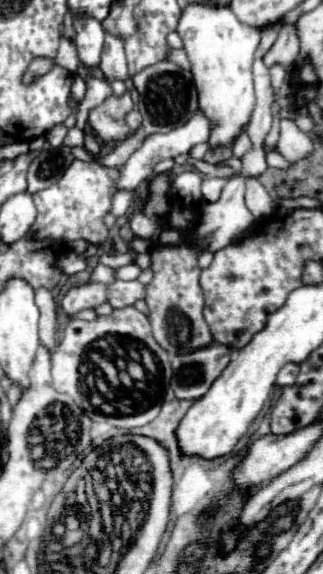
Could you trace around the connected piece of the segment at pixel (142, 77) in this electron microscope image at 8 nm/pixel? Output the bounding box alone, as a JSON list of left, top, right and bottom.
[95,61,197,169]

